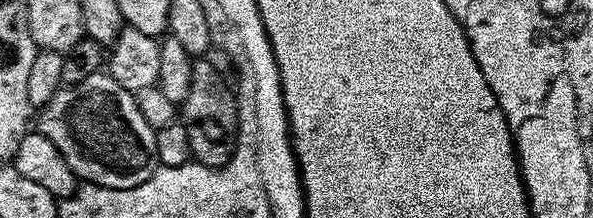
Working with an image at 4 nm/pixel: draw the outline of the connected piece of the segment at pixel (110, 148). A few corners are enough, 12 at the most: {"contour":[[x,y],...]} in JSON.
{"contour":[[109,73],[37,115],[83,184],[134,191],[155,129]]}

